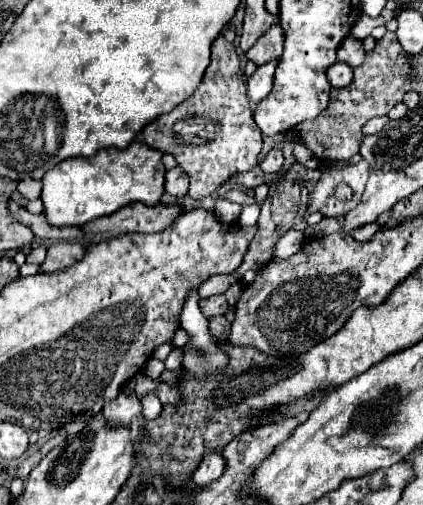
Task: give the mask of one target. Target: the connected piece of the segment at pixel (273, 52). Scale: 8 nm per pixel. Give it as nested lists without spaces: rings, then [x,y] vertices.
[[[275,25],[265,35],[261,35],[261,39],[245,55],[257,65],[263,65],[271,59],[279,59],[281,51],[283,51],[283,29],[281,25]]]

